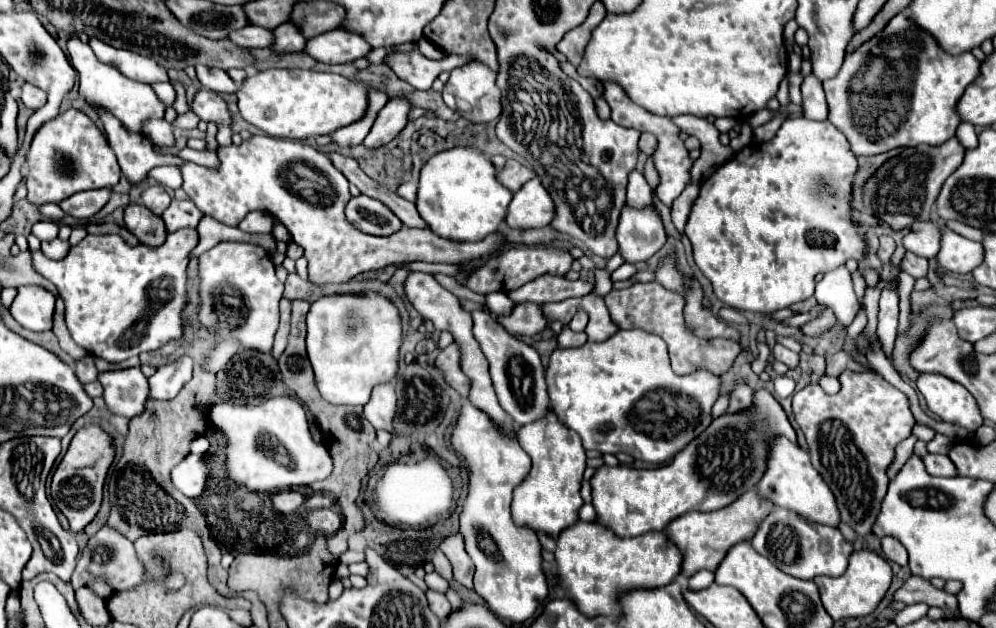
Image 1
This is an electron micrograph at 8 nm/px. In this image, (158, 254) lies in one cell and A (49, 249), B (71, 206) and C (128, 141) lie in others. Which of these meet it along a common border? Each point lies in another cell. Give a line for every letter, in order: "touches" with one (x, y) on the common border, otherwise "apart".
A: touches (53, 258)
B: apart
C: apart

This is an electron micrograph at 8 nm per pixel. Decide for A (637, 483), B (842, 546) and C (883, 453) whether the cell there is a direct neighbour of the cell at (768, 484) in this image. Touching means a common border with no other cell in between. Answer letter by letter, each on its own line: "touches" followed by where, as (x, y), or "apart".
A: touches (769, 452)
B: touches (805, 518)
C: touches (826, 484)

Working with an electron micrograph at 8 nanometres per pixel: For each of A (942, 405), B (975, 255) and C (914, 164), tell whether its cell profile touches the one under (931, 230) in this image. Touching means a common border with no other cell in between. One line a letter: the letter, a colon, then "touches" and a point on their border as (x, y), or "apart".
A: apart
B: touches (940, 242)
C: touches (920, 219)

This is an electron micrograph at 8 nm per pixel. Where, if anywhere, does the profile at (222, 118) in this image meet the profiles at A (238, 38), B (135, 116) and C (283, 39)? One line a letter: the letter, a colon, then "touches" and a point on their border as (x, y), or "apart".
A: apart
B: apart
C: apart

